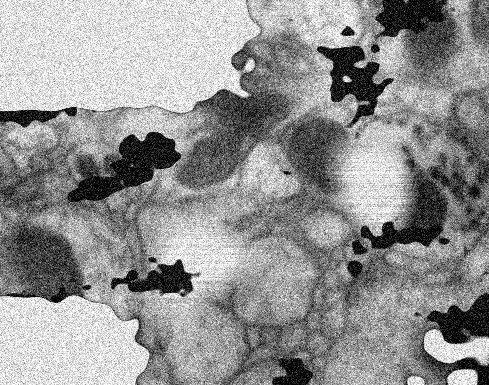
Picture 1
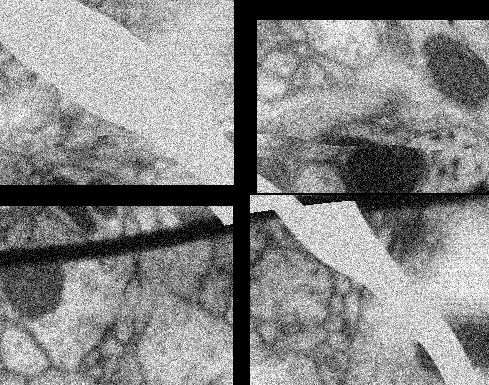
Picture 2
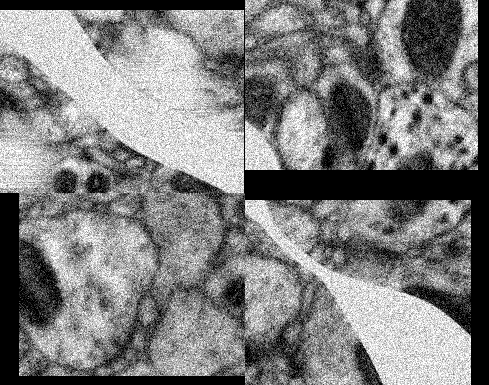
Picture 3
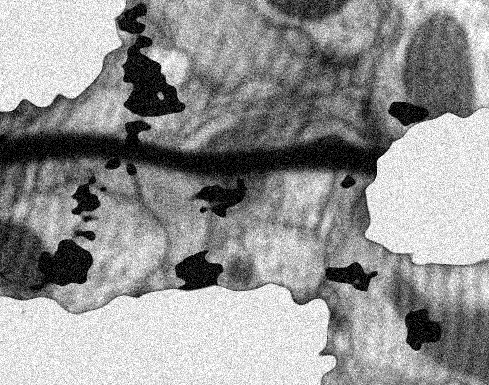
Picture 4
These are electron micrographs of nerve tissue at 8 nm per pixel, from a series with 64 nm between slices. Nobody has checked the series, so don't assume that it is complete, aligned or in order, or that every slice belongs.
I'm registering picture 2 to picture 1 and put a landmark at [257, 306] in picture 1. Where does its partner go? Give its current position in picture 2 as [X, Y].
[272, 307]

